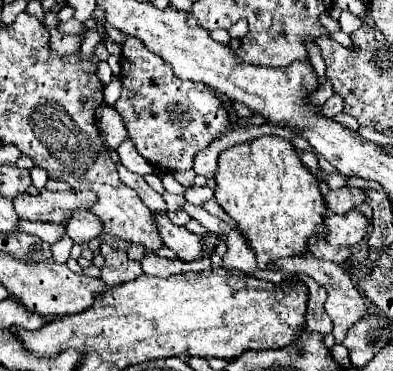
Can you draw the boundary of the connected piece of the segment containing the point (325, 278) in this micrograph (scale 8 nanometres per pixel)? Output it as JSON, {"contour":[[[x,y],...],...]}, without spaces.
{"contour":[[[294,256],[294,258],[282,258],[278,262],[274,262],[270,266],[270,270],[282,270],[282,272],[298,272],[298,274],[308,274],[312,276],[320,286],[326,288],[326,292],[330,294],[328,300],[330,304],[324,304],[326,314],[332,318],[332,334],[336,338],[336,344],[341,344],[344,340],[344,334],[346,330],[350,328],[350,324],[356,324],[356,320],[360,320],[362,316],[370,314],[370,306],[366,304],[368,300],[358,292],[356,284],[352,282],[352,278],[348,276],[348,272],[342,270],[340,264],[334,264],[334,262],[326,262],[326,260],[320,260],[320,258],[314,258],[314,256]]]}

